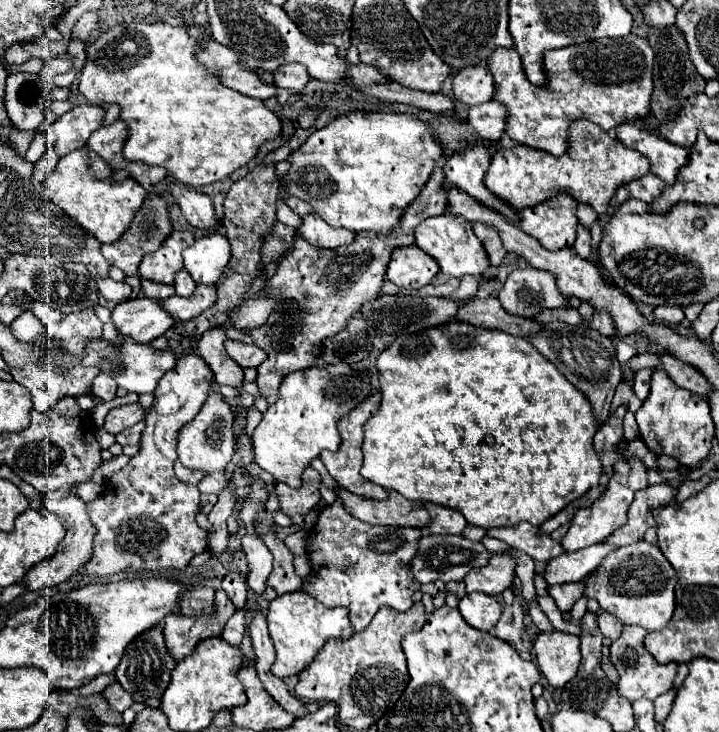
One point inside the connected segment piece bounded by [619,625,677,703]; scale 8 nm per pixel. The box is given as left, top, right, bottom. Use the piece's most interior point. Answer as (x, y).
(646, 680)

